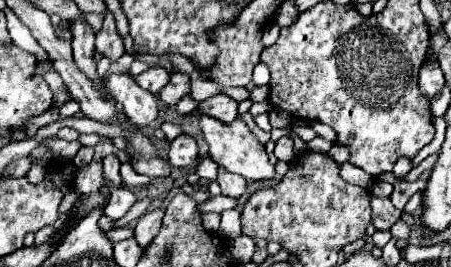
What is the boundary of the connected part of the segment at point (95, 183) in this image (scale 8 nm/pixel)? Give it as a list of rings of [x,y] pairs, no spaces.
[[[102,160],[97,162],[92,161],[88,166],[80,169],[75,178],[75,188],[81,194],[91,194],[91,190],[99,190],[101,184],[103,184]]]

